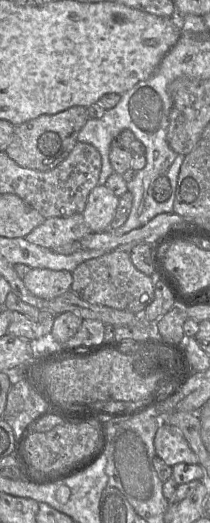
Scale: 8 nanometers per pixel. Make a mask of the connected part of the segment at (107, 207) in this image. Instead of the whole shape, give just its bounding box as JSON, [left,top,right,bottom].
[82,185,119,233]

